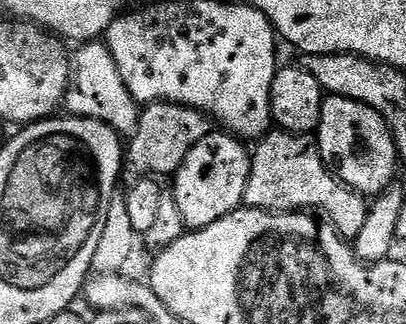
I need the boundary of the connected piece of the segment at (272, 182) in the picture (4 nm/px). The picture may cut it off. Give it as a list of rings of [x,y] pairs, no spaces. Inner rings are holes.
[[[268,133],[258,140],[256,150],[251,156],[251,172],[243,194],[244,204],[256,207],[258,211],[273,211],[276,213],[319,213],[324,211],[331,215],[335,222],[334,230],[344,239],[353,241],[357,233],[361,233],[367,221],[369,203],[363,195],[352,191],[346,184],[340,182],[333,174],[332,168],[324,163],[318,146],[307,144],[306,138],[286,133]]]

